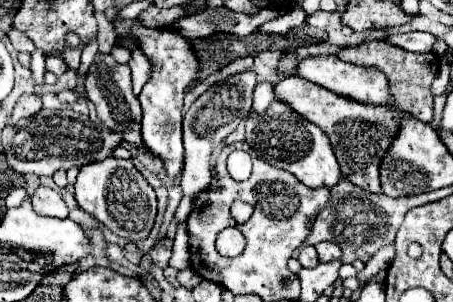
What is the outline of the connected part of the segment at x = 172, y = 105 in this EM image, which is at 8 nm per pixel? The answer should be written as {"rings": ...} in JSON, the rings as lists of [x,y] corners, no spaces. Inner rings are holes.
{"rings":[[[118,20],[116,24],[118,36],[132,36],[132,40],[138,42],[138,46],[144,48],[146,56],[154,62],[154,72],[150,82],[142,88],[138,100],[142,106],[142,142],[152,148],[156,156],[160,156],[166,162],[166,170],[172,178],[180,176],[184,150],[182,150],[182,98],[186,88],[196,80],[198,74],[198,60],[192,50],[192,46],[174,30],[170,28],[144,28],[138,20]]]}

